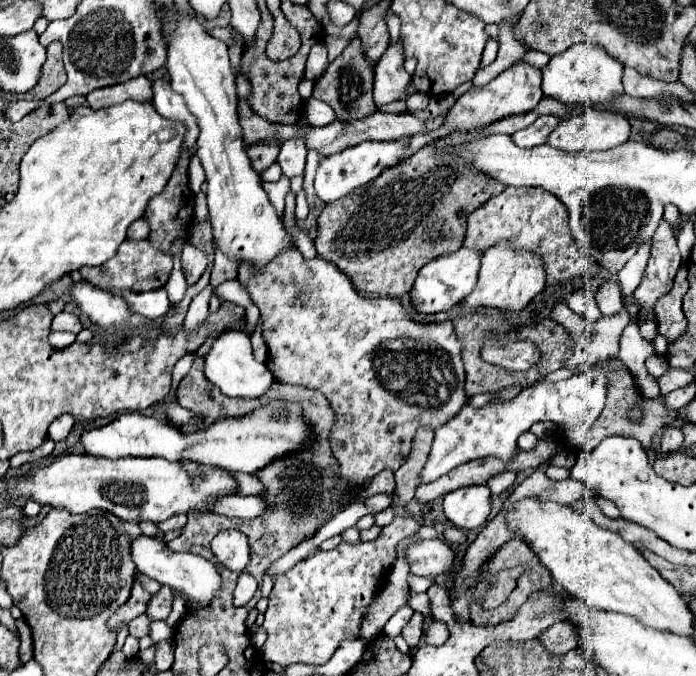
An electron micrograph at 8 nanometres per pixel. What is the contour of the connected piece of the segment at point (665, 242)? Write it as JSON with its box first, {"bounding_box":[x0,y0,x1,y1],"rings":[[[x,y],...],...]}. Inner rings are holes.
{"bounding_box":[634,220,680,312],"rings":[[[662,220],[652,238],[650,260],[644,270],[642,282],[634,290],[634,298],[638,298],[638,304],[646,306],[652,312],[656,300],[672,288],[674,274],[678,272],[678,268],[680,250],[676,246],[676,234],[672,226],[666,220]]]}

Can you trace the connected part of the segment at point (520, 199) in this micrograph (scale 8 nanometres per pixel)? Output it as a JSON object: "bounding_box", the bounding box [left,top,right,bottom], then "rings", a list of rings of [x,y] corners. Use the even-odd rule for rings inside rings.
{"bounding_box":[464,186,580,294],"rings":[[[510,186],[470,214],[468,232],[464,238],[466,248],[478,250],[478,254],[482,254],[486,248],[492,248],[500,242],[508,242],[518,250],[528,250],[542,258],[546,270],[546,286],[542,294],[552,294],[556,284],[574,280],[574,258],[580,256],[580,248],[570,236],[566,206],[550,192],[542,188]]]}

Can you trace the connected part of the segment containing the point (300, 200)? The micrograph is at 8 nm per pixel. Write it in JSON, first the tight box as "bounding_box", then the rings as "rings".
{"bounding_box":[295,189,309,221],"rings":[[[303,189],[296,196],[295,216],[298,221],[303,221],[307,218],[309,213],[309,204],[306,200],[305,192]]]}

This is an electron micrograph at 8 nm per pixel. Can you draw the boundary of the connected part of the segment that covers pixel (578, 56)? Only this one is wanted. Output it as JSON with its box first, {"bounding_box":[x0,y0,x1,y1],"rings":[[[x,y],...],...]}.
{"bounding_box":[542,44,624,108],"rings":[[[574,44],[566,52],[552,56],[548,68],[542,72],[542,90],[544,96],[550,96],[562,104],[586,104],[588,108],[606,104],[624,94],[622,68],[624,66],[612,56],[606,56],[600,46]]]}

